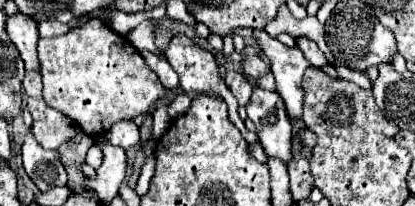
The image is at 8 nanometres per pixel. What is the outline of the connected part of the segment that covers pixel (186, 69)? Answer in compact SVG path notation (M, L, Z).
M176 34L172 38L172 42L168 44L166 52L164 52L166 60L172 64L172 68L178 72L180 76L180 88L186 92L186 94L216 94L221 96L228 106L228 116L230 121L240 130L244 139L248 144L254 144L259 142L256 133L250 132L244 121L239 118L238 115L238 102L233 96L231 91L227 88L224 79L220 77L220 72L218 72L218 66L216 66L216 60L214 60L214 54L204 50L202 46L198 46L194 40L190 40L188 36L182 36L182 34Z

